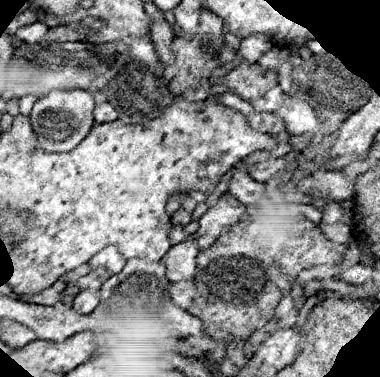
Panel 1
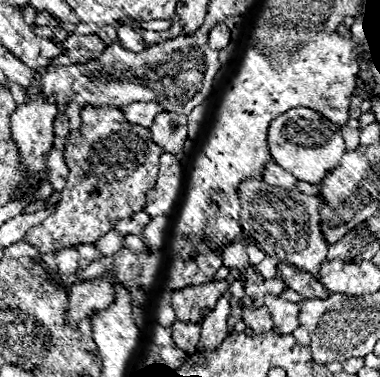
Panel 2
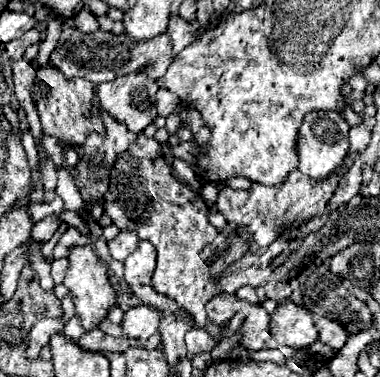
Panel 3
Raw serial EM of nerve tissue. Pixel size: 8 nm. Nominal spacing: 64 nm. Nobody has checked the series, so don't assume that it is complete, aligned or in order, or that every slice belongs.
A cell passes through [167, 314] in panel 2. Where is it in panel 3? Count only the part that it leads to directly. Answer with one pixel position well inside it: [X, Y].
[174, 330]

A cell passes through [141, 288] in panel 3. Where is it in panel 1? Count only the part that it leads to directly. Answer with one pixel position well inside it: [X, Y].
[267, 167]

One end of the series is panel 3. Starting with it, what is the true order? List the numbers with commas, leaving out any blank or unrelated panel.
3, 2, 1

